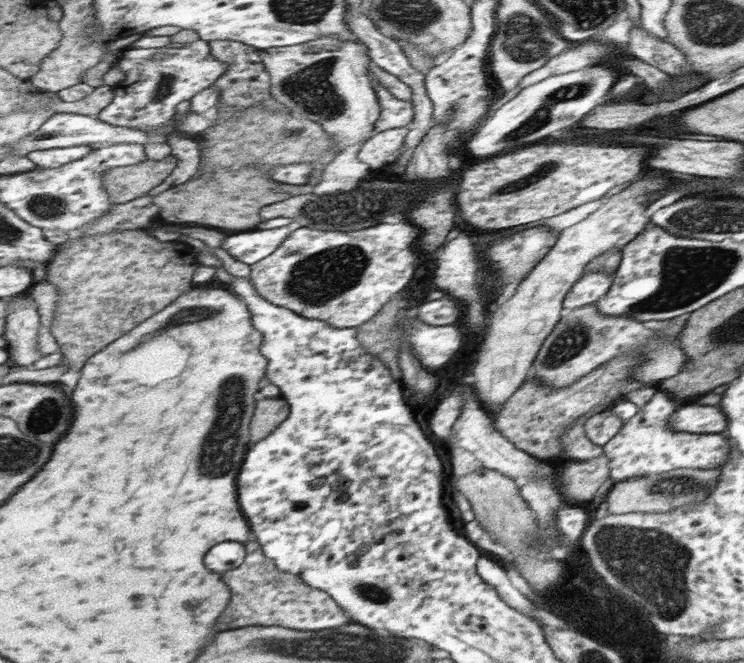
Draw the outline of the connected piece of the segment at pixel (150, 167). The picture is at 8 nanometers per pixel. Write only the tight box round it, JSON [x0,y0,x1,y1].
[106,155,178,204]

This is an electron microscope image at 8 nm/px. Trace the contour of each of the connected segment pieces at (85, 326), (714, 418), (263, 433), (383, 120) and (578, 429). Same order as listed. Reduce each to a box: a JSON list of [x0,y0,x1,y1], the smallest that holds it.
[[46,230,198,371],[671,404,728,435],[252,398,290,442],[374,85,416,133],[562,416,605,461]]

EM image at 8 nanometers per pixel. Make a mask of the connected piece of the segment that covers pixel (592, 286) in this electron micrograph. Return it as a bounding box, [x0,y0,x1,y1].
[564,269,614,309]

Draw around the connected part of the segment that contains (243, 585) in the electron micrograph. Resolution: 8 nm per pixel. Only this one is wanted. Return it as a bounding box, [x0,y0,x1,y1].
[218,542,349,631]

